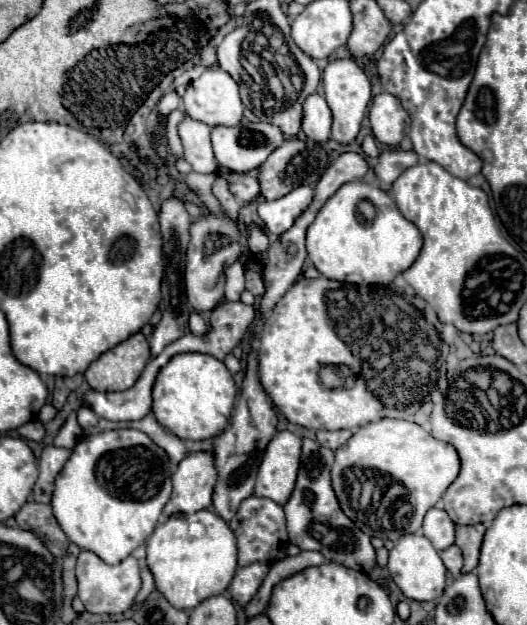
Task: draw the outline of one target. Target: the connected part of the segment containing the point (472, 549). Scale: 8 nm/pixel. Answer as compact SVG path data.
M477 523L477 525L459 525L457 527L455 545L463 551L463 557L465 557L465 571L461 571L461 573L469 573L477 567L483 535L485 535L485 527L481 523Z

